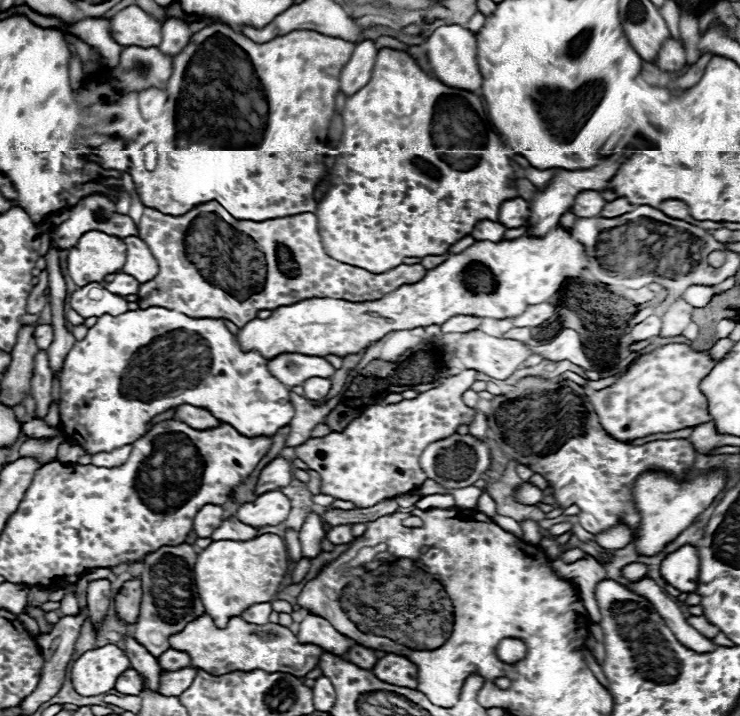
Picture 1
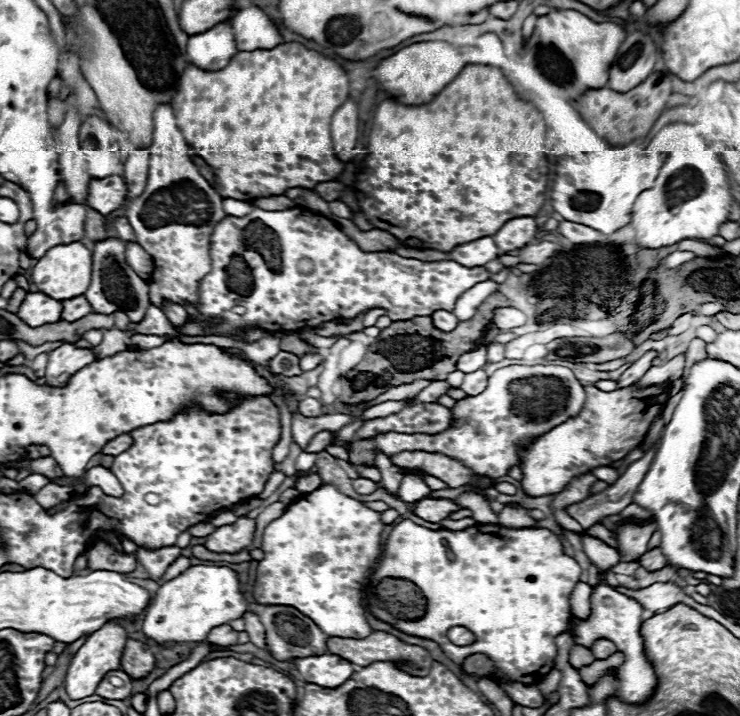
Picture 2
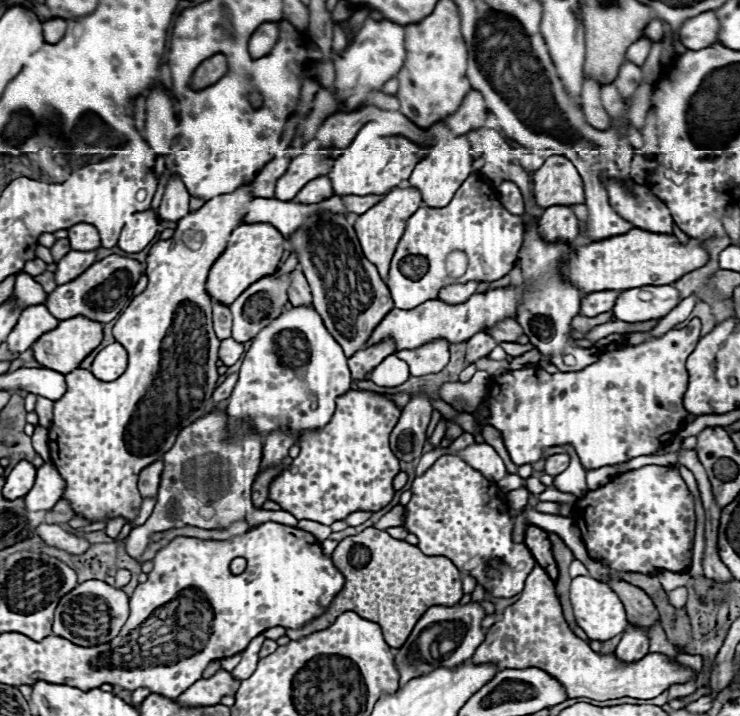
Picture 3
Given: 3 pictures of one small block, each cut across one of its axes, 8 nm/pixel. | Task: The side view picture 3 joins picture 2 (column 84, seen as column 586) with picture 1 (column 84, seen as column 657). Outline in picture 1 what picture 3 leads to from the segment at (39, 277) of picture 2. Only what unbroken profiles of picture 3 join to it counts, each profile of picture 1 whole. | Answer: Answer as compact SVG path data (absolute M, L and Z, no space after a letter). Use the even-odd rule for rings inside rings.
M90 230L68 250L68 274L76 286L102 282L104 276L118 272L126 260L122 238Z

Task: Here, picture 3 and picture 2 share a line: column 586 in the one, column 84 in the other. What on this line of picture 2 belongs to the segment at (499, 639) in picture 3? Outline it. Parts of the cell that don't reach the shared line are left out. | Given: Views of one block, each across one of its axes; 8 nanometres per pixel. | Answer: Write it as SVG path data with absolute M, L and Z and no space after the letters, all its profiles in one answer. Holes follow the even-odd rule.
M116 620L104 624L98 632L90 634L86 638L84 646L70 660L70 666L68 666L68 672L66 672L66 678L64 678L64 688L66 688L66 692L68 692L68 696L72 700L80 700L80 698L92 696L96 692L98 684L102 682L102 676L106 676L110 670L118 670L120 668L120 658L122 658L122 652L124 652L126 638L128 638L126 630Z

